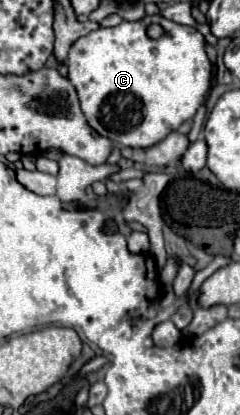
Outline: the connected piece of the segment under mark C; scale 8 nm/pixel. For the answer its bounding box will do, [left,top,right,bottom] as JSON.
[67,16,213,148]

